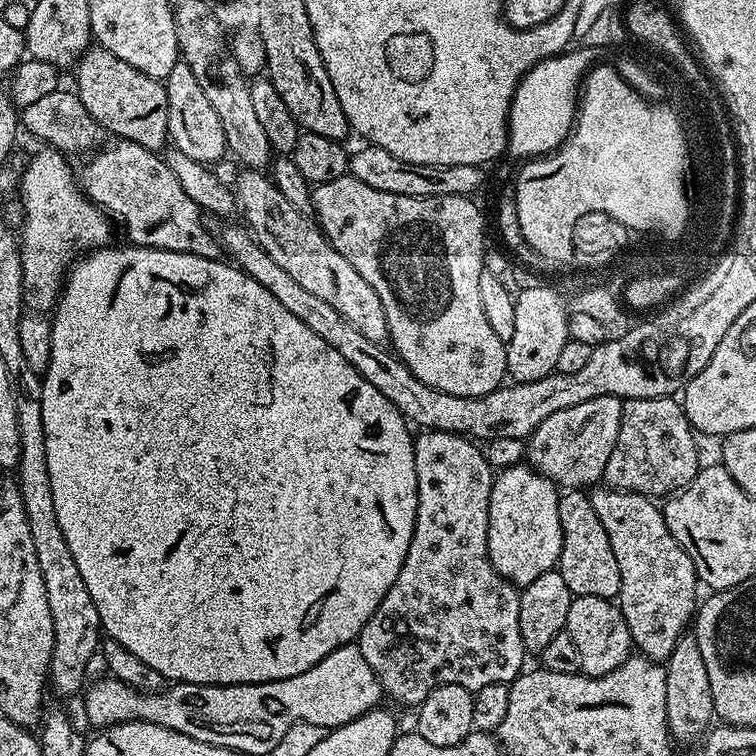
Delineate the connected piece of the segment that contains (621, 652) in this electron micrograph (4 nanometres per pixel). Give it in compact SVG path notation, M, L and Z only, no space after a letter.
M577 596L570 602L570 614L566 614L566 631L578 646L578 659L582 661L580 672L585 676L610 674L633 655L634 645L630 626L622 618L619 603L606 598Z

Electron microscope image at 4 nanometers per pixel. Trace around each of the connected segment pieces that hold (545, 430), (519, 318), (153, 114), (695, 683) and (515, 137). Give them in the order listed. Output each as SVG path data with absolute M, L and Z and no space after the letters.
M603 396L550 414L550 418L527 437L527 463L564 490L584 490L589 487L587 484L599 485L604 479L606 462L610 462L610 450L614 450L614 442L618 442L623 409L617 396Z
M524 288L515 293L514 338L506 342L508 376L515 383L525 384L546 378L556 371L558 354L570 339L568 334L568 304L552 288Z
M90 46L81 54L74 65L75 72L76 97L90 110L105 133L138 142L138 146L146 146L151 152L160 152L169 143L168 103L161 81L150 78L150 74L142 74L142 70L134 70L130 62L122 62L122 58L99 46Z
M685 634L678 638L672 653L664 664L666 670L666 718L668 731L673 741L695 745L705 739L716 716L714 698L710 694L710 678L706 674L706 662L698 647L695 635Z
M578 47L577 52L565 50L559 56L552 56L549 60L543 60L541 64L535 64L520 81L516 88L516 97L512 100L512 110L508 121L508 147L509 153L523 158L539 158L545 154L551 154L568 139L574 121L578 115L578 89L581 87L585 75L597 67L601 49Z

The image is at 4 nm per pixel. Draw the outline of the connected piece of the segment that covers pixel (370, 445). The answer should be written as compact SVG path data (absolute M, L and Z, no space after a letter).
M105 246L95 249L83 258L77 259L67 273L60 299L51 313L52 337L50 338L50 366L42 378L42 430L46 434L46 466L50 470L50 490L54 490L54 511L58 514L58 526L62 526L62 534L66 538L66 546L70 546L70 554L74 554L74 563L86 582L86 590L90 590L90 598L94 598L94 606L98 606L100 627L107 639L116 640L130 654L142 658L146 666L158 670L165 681L181 684L265 684L275 680L289 680L322 662L334 650L343 644L351 644L360 635L360 631L370 622L374 610L386 598L390 586L394 586L394 578L398 578L398 570L406 562L406 550L410 550L410 538L416 525L418 510L418 474L414 466L414 432L404 415L378 394L334 346L322 342L306 322L298 322L262 282L247 276L244 271L231 262L223 259L211 260L198 254L182 254L174 250L158 250L157 248L112 248Z

